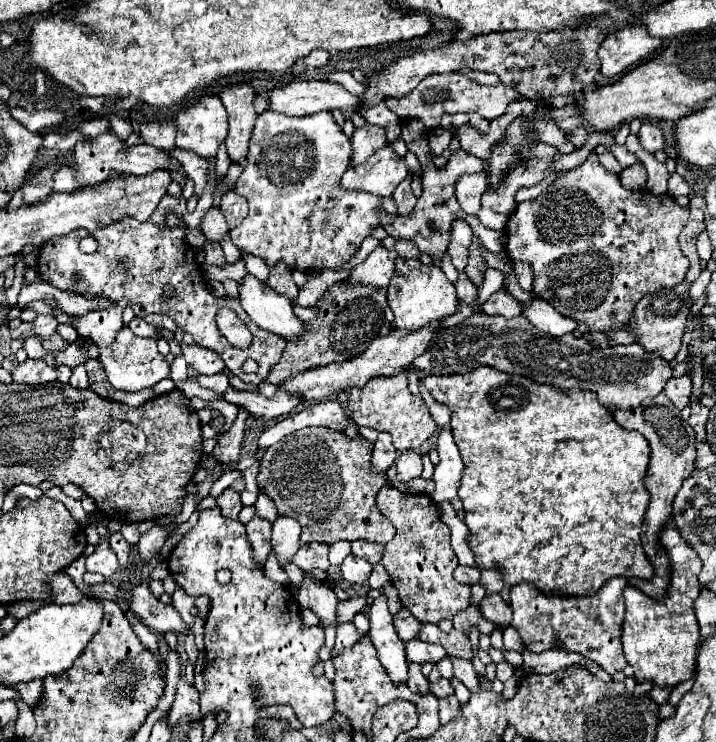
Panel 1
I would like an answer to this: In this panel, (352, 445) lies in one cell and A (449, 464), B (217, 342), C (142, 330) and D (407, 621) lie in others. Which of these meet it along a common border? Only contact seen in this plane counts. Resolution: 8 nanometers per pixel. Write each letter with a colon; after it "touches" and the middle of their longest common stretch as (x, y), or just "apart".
A: apart
B: apart
C: apart
D: apart

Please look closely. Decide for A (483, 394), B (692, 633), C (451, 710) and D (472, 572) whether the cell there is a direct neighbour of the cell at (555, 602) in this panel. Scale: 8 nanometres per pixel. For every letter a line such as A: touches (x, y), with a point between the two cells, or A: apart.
A: touches (567, 594)
B: touches (622, 624)
C: apart
D: apart

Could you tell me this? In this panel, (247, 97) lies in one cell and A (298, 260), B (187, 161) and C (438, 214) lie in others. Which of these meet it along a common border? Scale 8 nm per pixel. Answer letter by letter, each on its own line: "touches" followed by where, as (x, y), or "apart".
A: touches (249, 139)
B: apart
C: apart

